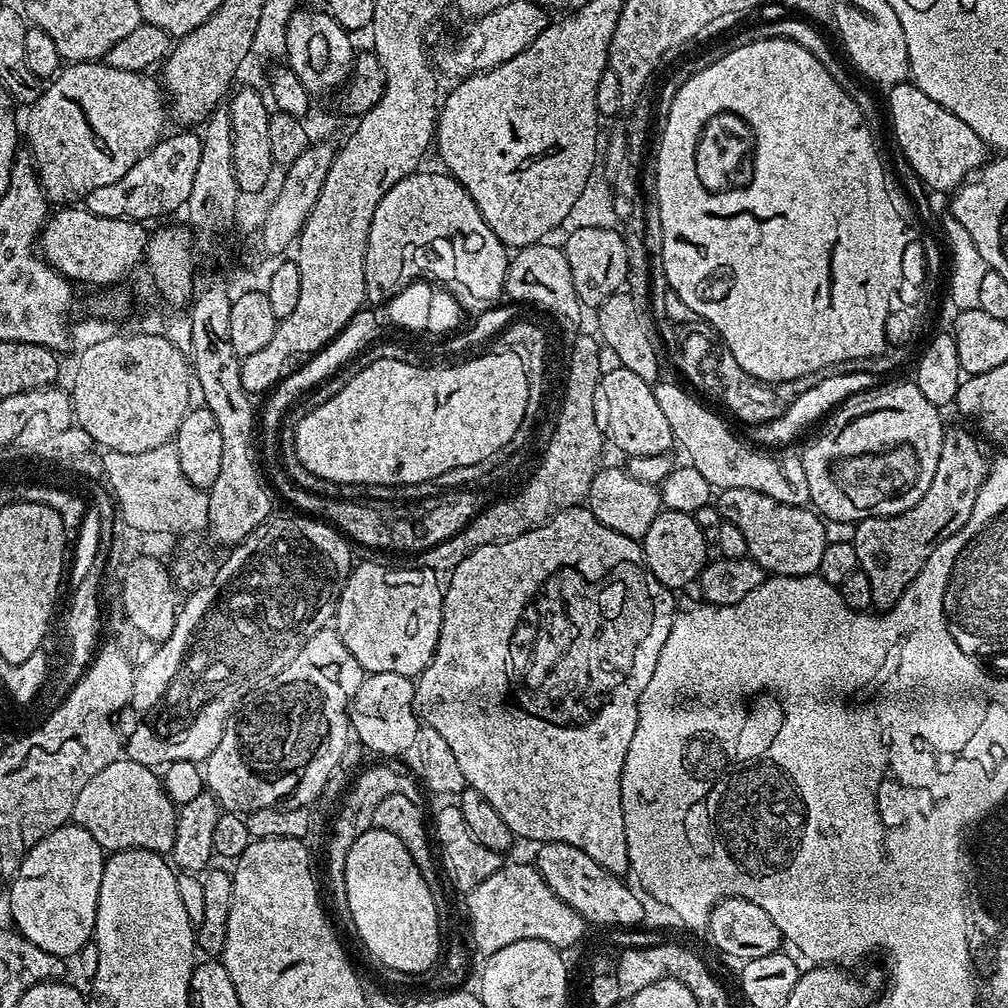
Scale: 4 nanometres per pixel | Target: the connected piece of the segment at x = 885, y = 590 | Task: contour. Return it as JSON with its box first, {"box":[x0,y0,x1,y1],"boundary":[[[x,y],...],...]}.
{"box":[850,427,989,610],"boundary":[[[949,427],[944,433],[942,454],[938,458],[938,470],[934,470],[934,482],[910,510],[893,516],[871,516],[855,521],[850,535],[851,544],[857,555],[859,568],[870,578],[872,608],[887,610],[893,608],[902,594],[918,578],[926,558],[946,542],[970,518],[978,490],[988,476],[989,457],[984,457],[976,440],[964,428]]]}

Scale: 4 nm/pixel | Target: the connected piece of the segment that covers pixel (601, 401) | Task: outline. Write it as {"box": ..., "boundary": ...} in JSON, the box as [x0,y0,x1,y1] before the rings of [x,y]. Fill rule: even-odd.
{"box":[594,367,673,457],"boundary":[[[622,367],[600,377],[600,385],[594,398],[594,410],[602,421],[602,431],[607,443],[624,452],[625,457],[662,454],[673,447],[670,422],[666,422],[652,389],[653,385],[647,384],[642,378],[638,378],[638,374],[630,374],[630,370]]]}

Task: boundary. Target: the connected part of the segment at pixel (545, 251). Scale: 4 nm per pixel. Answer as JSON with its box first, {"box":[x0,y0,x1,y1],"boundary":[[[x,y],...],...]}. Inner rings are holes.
{"box":[504,242,582,320],"boundary":[[[552,242],[531,244],[519,249],[508,261],[508,273],[504,279],[507,299],[512,302],[525,300],[537,304],[544,312],[553,312],[564,320],[576,320],[582,313],[582,305],[574,290],[574,278],[570,276],[570,262],[566,262],[563,247],[556,248]]]}

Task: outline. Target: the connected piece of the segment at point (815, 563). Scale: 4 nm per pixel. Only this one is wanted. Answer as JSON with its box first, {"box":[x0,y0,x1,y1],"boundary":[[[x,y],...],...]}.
{"box":[714,488,830,576],"boundary":[[[721,488],[715,493],[714,505],[723,523],[735,526],[746,538],[747,559],[758,562],[772,576],[815,576],[830,535],[825,521],[811,507],[790,506],[758,494],[758,490]]]}

